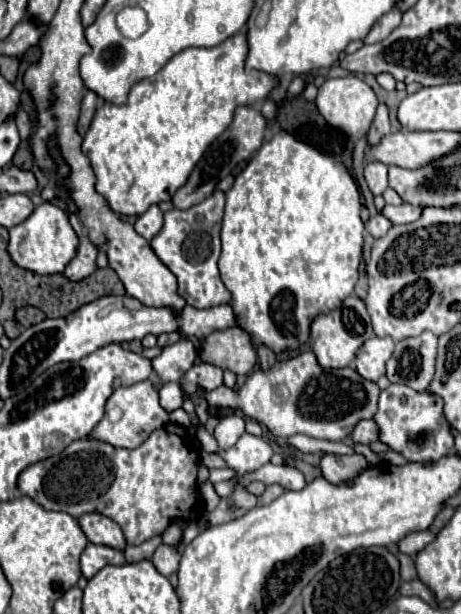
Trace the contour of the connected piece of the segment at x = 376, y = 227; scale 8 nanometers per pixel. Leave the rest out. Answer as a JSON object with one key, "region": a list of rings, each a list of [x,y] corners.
{"region":[[[377,214],[377,216],[369,218],[369,222],[367,222],[365,226],[367,226],[367,230],[371,232],[373,238],[381,238],[383,234],[387,234],[387,230],[389,230],[393,224],[391,224],[383,214]]]}

